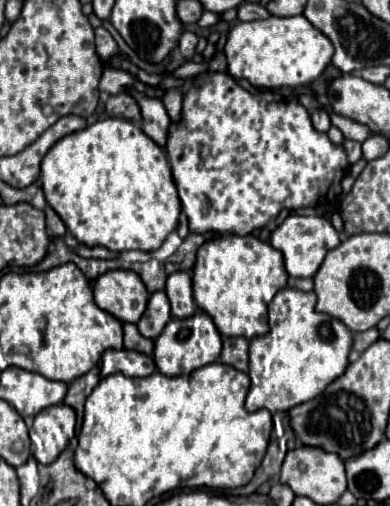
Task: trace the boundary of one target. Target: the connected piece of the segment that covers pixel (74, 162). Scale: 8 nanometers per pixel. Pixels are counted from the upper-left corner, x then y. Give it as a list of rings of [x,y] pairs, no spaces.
[[[103,118],[103,120],[97,120],[95,124],[79,130],[79,132],[73,132],[73,134],[67,134],[63,136],[43,158],[41,162],[41,188],[45,192],[45,200],[47,204],[61,216],[61,220],[65,222],[67,230],[85,246],[105,246],[109,250],[115,250],[115,252],[125,252],[125,250],[145,250],[145,252],[151,252],[151,250],[157,250],[165,238],[177,228],[177,222],[179,222],[179,212],[181,212],[181,202],[179,202],[179,196],[177,196],[177,188],[175,188],[175,182],[173,182],[173,176],[171,176],[171,166],[167,162],[167,154],[163,148],[159,148],[149,136],[145,136],[145,132],[141,128],[137,128],[135,124],[131,124],[129,120],[119,120],[119,118]]]

